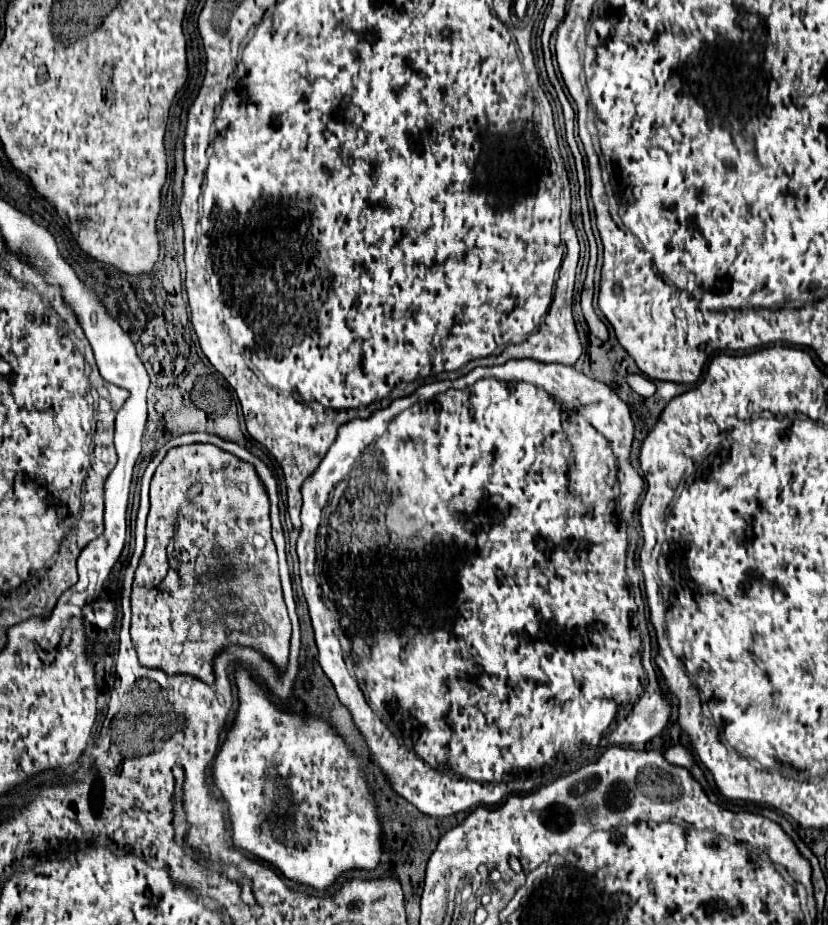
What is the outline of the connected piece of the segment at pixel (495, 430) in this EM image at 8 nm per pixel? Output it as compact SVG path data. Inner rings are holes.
M509 360L501 366L475 368L467 376L455 380L453 386L455 388L451 388L451 382L447 380L443 382L443 392L439 392L435 400L419 400L419 394L415 392L411 396L393 400L393 404L389 404L383 410L375 410L367 420L359 418L359 420L351 420L343 424L339 428L337 440L325 454L325 460L311 474L311 478L303 482L303 488L301 488L303 526L301 526L296 543L301 588L303 588L307 606L309 606L311 624L315 630L315 642L319 648L319 664L323 672L327 674L327 678L333 682L339 700L349 708L355 720L355 726L365 736L375 760L379 762L379 766L391 780L393 790L405 800L409 800L413 806L417 806L423 814L429 814L429 816L451 816L457 812L473 810L477 806L495 806L501 802L503 796L523 792L523 790L529 792L533 788L547 784L549 780L555 780L563 774L569 774L585 766L587 762L595 760L597 744L611 730L615 718L621 720L625 716L615 726L615 730L611 730L611 734L605 736L603 740L605 746L617 744L617 746L639 747L645 745L645 742L661 734L661 730L667 726L671 718L671 702L665 698L652 664L644 605L641 605L637 611L639 605L635 604L635 602L645 603L639 588L640 572L625 574L625 560L627 569L634 570L636 567L636 551L641 543L641 534L632 526L628 526L627 530L619 528L619 522L625 524L625 514L633 514L635 504L643 492L643 478L631 464L631 444L633 444L635 424L631 420L629 406L615 394L613 388L609 388L607 384L599 380L585 376L583 372L577 372L573 366L539 364L537 360ZM635 612L637 612L638 627L642 633L642 664L641 638L631 622ZM343 654L351 656L351 660L357 662L355 664L357 680L347 670ZM643 668L645 668L645 682L643 682L645 686L643 686L643 694L639 696Z

